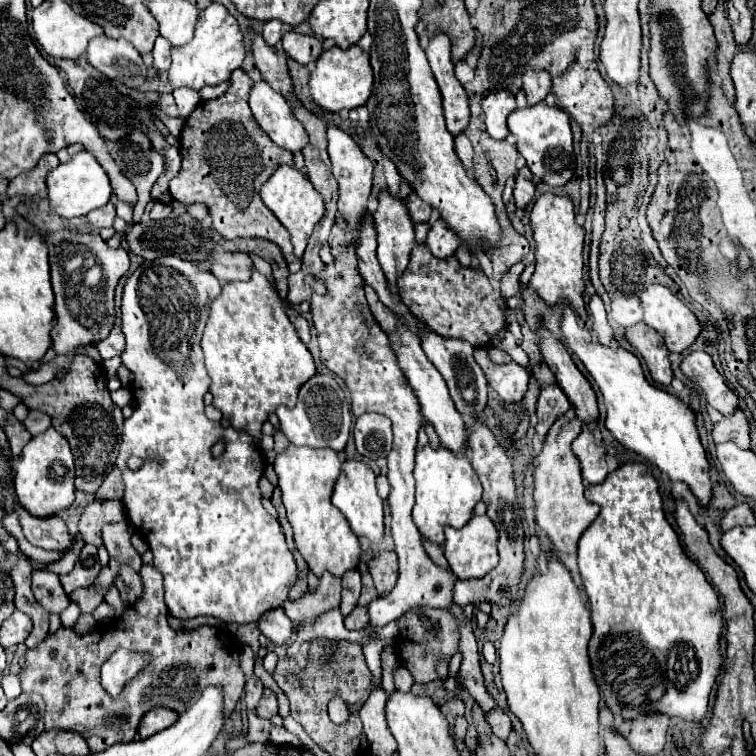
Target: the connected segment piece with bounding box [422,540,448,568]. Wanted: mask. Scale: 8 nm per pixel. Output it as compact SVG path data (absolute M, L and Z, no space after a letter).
M422 540L422 546L426 548L426 552L428 552L428 556L438 564L438 566L442 566L442 568L448 568L448 562L446 562L446 558L444 558L444 550L438 546L438 544L432 544L430 540Z

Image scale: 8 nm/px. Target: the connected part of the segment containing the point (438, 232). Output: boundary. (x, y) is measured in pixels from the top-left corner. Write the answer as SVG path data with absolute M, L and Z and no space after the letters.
M436 220L426 238L426 246L436 258L448 258L454 256L460 246L460 238L456 238L456 232L444 220Z

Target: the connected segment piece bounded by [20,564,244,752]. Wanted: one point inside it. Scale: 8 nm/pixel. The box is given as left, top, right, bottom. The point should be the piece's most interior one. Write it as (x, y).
(65, 668)

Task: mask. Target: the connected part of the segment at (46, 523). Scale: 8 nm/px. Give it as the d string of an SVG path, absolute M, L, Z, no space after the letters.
M16 504L14 512L20 514L20 524L30 540L30 544L44 548L44 550L54 550L54 552L68 552L72 550L76 538L68 532L68 526L62 518L50 516L50 518L34 518L22 510L22 506Z

